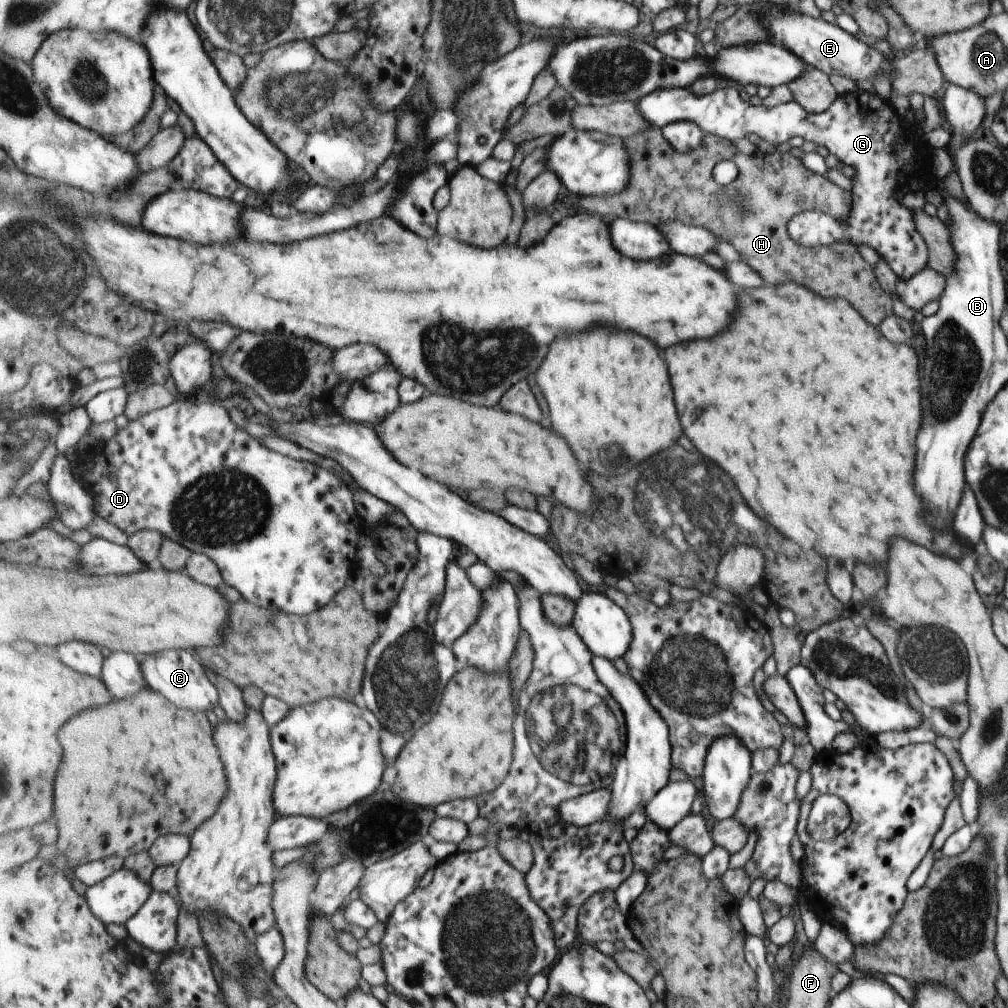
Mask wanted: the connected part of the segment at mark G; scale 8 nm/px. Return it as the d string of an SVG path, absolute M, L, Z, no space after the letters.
M736 86L720 88L714 90L712 94L698 96L690 88L668 88L655 91L653 94L646 96L644 100L636 103L640 104L642 112L650 120L650 124L658 129L672 124L672 122L694 122L705 134L718 136L730 142L736 139L748 138L752 134L765 140L773 145L780 145L788 142L791 138L802 137L805 141L814 142L819 146L824 146L831 154L836 156L844 165L849 165L856 170L852 180L853 206L846 220L834 220L834 218L822 214L817 210L808 210L808 212L799 213L789 221L789 234L798 245L808 248L818 247L821 245L830 245L838 242L850 242L856 248L860 244L870 246L879 256L882 256L888 266L894 270L898 279L906 282L913 279L918 272L927 267L929 261L929 248L924 236L918 232L917 224L912 220L912 212L900 204L899 200L906 194L906 185L909 179L914 176L920 180L926 180L926 177L934 176L931 172L930 150L926 158L920 158L918 154L918 144L920 142L904 142L904 122L900 120L897 112L892 110L890 104L878 98L878 112L868 112L864 104L860 106L858 94L850 92L849 94L840 95L834 100L834 103L820 114L806 112L800 104L795 101L780 106L766 108L766 106L752 106L744 102L736 90Z

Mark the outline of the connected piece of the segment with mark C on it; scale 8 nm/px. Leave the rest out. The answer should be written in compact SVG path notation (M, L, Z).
M171 649L162 654L156 653L143 657L146 679L150 688L164 694L178 708L186 710L212 710L221 705L221 695L214 682L209 678L207 668L187 649Z

